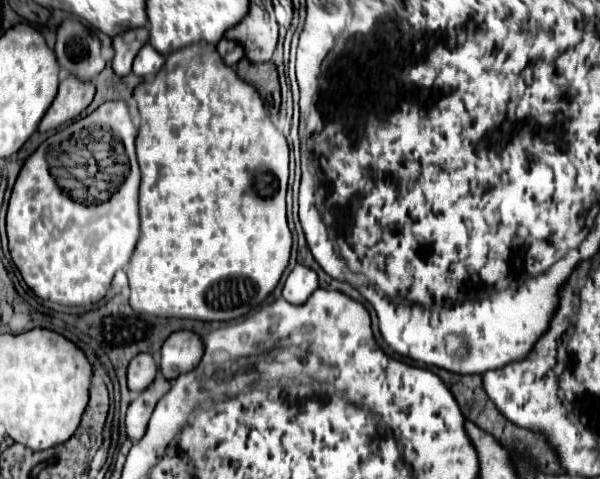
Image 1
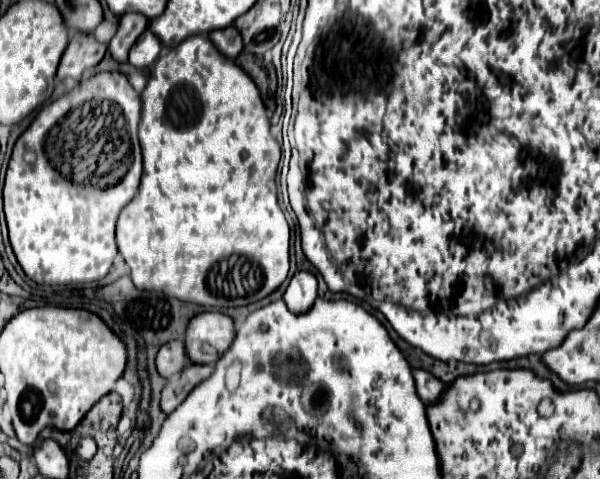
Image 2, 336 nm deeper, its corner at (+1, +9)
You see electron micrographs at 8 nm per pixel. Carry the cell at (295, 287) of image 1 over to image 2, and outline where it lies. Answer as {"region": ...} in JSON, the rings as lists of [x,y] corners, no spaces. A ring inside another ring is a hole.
{"region":[[[296,271],[284,293],[286,305],[300,313],[308,311],[316,299],[316,277],[310,271]]]}

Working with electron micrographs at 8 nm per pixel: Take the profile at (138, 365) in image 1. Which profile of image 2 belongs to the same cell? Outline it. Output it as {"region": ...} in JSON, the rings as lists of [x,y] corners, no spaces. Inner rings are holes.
{"region":[[[170,341],[160,347],[156,353],[156,369],[164,379],[170,379],[178,375],[184,369],[186,355],[184,355],[184,345],[182,341]]]}

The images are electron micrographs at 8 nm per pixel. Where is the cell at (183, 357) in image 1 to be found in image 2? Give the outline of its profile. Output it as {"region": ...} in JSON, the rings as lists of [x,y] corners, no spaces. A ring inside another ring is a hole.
{"region":[[[200,313],[186,327],[186,355],[192,363],[216,363],[234,339],[232,319],[224,313]],[[210,345],[210,355],[204,347]]]}

